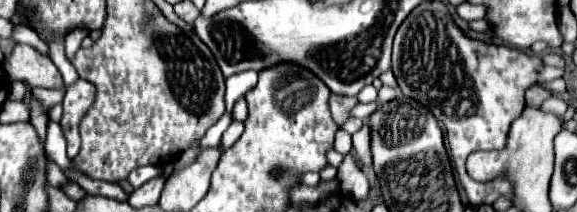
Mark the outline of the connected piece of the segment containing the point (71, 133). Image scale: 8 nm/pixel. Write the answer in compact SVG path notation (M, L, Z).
M76 80L74 84L66 86L66 96L64 96L64 116L62 116L62 130L68 140L68 158L74 158L80 150L80 134L78 134L78 124L80 118L86 114L86 110L94 102L94 92L96 88L86 82L86 80Z

